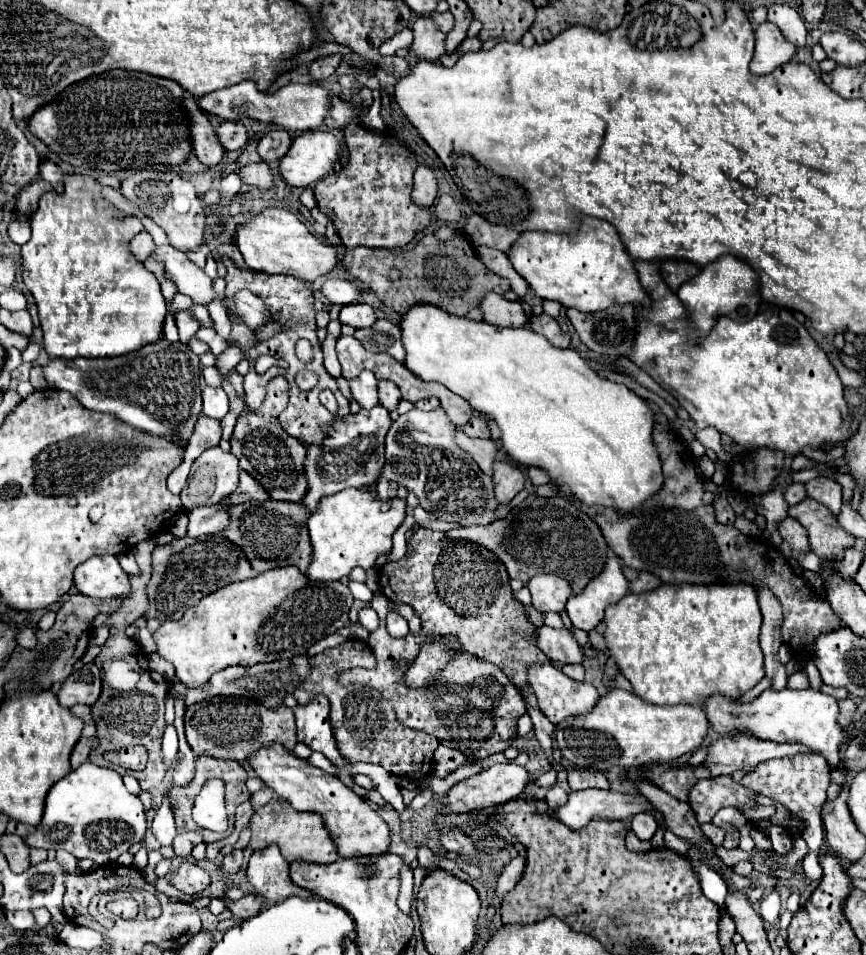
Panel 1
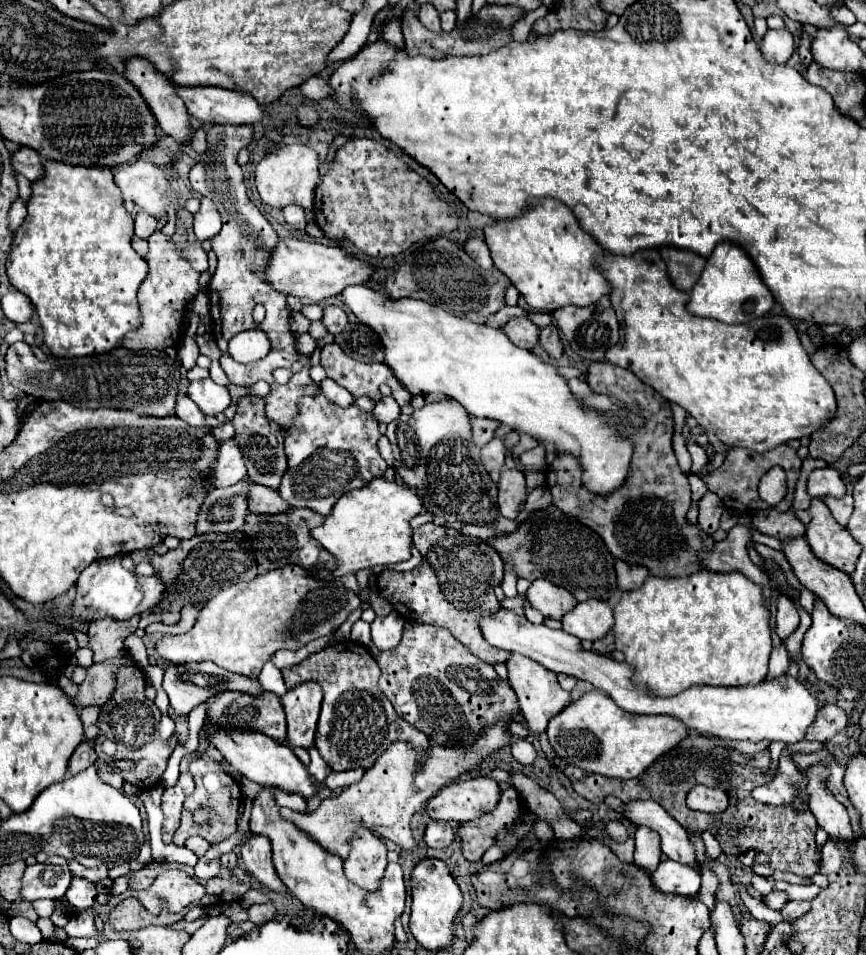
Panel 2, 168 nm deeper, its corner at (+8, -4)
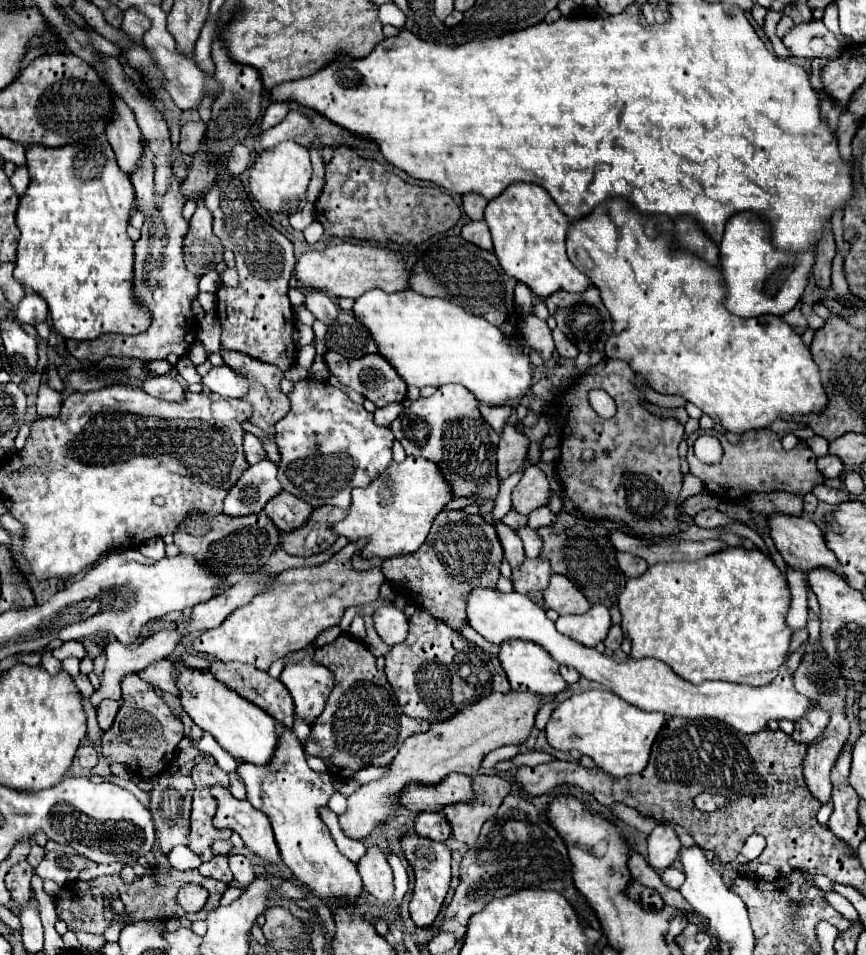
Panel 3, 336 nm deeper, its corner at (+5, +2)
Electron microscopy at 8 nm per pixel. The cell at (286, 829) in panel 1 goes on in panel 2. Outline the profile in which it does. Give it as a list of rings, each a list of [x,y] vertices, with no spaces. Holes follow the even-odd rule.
[[[521,712],[513,718],[501,718],[501,722],[495,722],[493,726],[485,726],[485,734],[481,738],[475,738],[473,744],[465,742],[465,746],[437,746],[431,744],[429,752],[419,752],[413,744],[407,742],[393,742],[379,758],[377,762],[365,772],[365,776],[353,784],[347,786],[339,798],[325,798],[321,806],[311,814],[299,814],[289,808],[283,808],[283,816],[289,818],[297,828],[311,834],[325,850],[347,858],[349,854],[349,842],[353,840],[353,830],[357,826],[367,826],[371,832],[381,834],[383,838],[389,838],[391,842],[399,844],[403,850],[413,850],[415,840],[409,830],[411,816],[427,804],[445,784],[453,782],[455,778],[471,772],[485,760],[489,754],[501,750],[511,742],[509,722],[521,722]]]

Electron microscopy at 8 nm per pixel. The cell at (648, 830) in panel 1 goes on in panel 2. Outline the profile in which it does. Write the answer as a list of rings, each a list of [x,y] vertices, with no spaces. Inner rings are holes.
[[[637,826],[635,832],[635,866],[645,872],[655,872],[661,864],[661,838],[647,826]]]

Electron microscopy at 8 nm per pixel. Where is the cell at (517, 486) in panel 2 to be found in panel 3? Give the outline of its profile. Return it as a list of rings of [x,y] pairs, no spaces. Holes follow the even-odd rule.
[[[528,466],[522,474],[522,480],[512,490],[512,508],[520,514],[530,514],[532,510],[546,506],[550,496],[550,484],[546,474],[538,466]]]

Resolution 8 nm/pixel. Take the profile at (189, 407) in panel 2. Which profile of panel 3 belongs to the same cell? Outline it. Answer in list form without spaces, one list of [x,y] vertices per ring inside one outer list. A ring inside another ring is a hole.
[[[150,376],[148,380],[144,380],[142,390],[148,392],[150,396],[156,396],[168,402],[184,402],[186,398],[184,388],[170,376]]]

